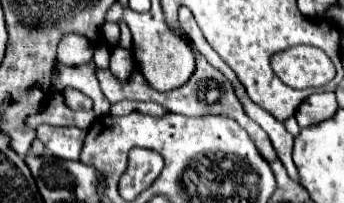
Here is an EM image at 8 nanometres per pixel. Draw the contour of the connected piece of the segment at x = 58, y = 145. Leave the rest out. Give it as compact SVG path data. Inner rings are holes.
M40 125L36 129L36 137L44 143L44 147L60 159L78 159L86 131L78 127L54 127L54 125Z

